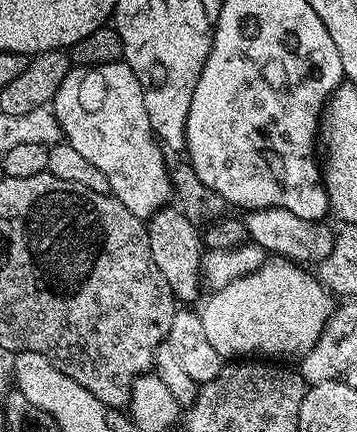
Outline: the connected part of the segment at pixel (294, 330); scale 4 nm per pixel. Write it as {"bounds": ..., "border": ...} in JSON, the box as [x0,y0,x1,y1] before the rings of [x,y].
{"bounds":[199,258,334,358],"border":[[[272,258],[230,286],[215,289],[199,309],[206,342],[222,358],[302,358],[318,342],[334,311],[333,293],[307,270],[299,263]]]}

